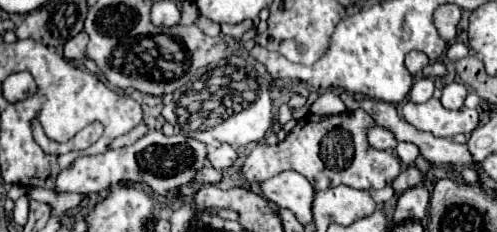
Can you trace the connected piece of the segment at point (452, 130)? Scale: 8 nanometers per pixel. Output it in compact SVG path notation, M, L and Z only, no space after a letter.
M431 98L423 104L407 102L403 106L403 118L417 130L447 138L455 134L467 136L479 126L479 112L475 108L447 110L437 98Z

